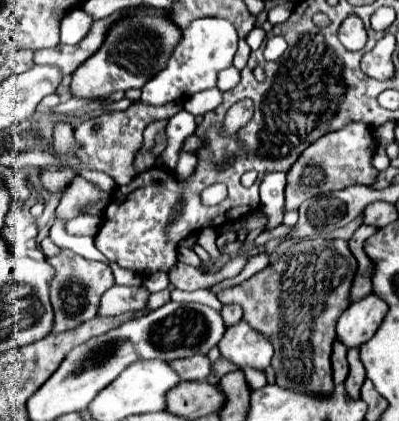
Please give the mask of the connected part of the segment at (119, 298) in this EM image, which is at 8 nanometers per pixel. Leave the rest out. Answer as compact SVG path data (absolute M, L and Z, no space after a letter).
M114 284L102 294L98 316L120 316L122 312L138 312L146 308L150 292L144 286L118 286Z

